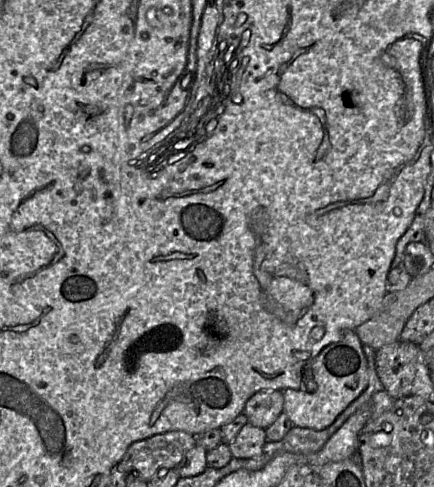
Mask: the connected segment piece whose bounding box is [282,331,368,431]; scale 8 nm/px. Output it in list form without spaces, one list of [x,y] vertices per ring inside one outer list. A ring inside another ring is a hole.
[[[347,331],[343,339],[332,343],[311,360],[302,374],[299,390],[283,390],[283,412],[300,428],[321,431],[330,426],[368,385],[368,366],[363,345],[355,331]]]

